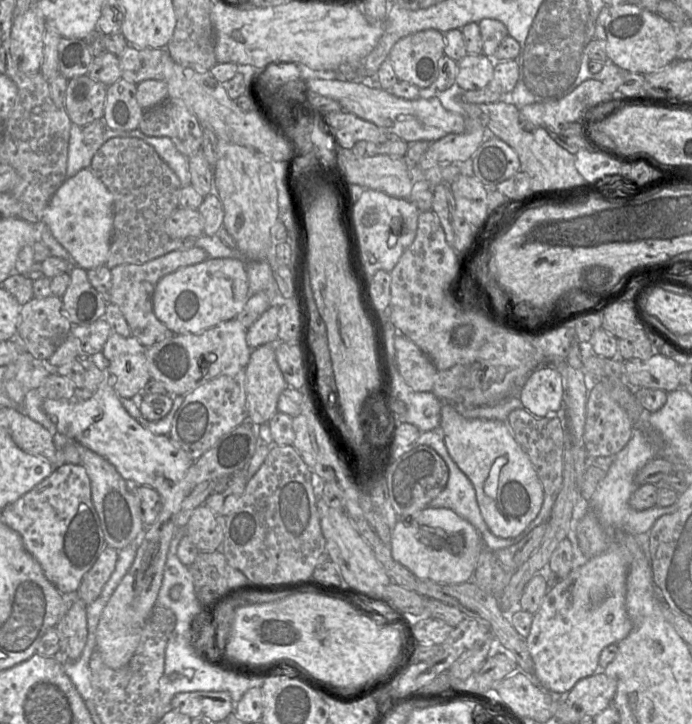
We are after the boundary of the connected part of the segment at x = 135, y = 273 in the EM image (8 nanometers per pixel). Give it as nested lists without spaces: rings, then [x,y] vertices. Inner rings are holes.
[[[193,247],[187,250],[171,251],[143,264],[122,264],[110,269],[112,276],[112,290],[110,300],[112,303],[119,307],[125,319],[127,320],[131,330],[131,336],[138,339],[144,347],[148,347],[155,343],[164,341],[175,335],[172,330],[170,330],[156,317],[153,310],[153,295],[159,280],[165,275],[178,270],[179,268],[203,262],[208,258],[208,254],[205,250],[202,248]]]

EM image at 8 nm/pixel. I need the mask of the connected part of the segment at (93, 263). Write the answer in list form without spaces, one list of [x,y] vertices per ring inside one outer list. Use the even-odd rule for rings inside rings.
[[[90,169],[67,178],[43,210],[41,221],[69,252],[76,266],[89,270],[106,264],[113,236],[114,198]]]

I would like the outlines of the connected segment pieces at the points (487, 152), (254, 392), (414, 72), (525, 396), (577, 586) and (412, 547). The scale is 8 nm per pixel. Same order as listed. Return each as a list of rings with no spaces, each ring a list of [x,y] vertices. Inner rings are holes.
[[[488,136],[470,159],[473,176],[490,189],[520,170],[515,150],[495,136]]]
[[[275,345],[252,349],[245,367],[245,392],[248,420],[251,424],[268,423],[276,414],[281,392],[287,387],[275,357]]]
[[[434,29],[401,38],[389,54],[398,80],[418,88],[428,88],[438,77],[445,43],[444,34]]]
[[[555,365],[541,366],[532,371],[519,391],[523,408],[537,417],[560,414],[564,384]]]
[[[613,546],[604,553],[590,559],[584,565],[573,569],[564,579],[557,579],[552,587],[547,587],[547,593],[544,596],[538,611],[533,615],[532,626],[529,635],[526,637],[526,644],[533,661],[534,675],[540,685],[550,691],[553,695],[565,695],[581,679],[596,673],[599,665],[599,656],[601,651],[611,645],[618,644],[626,638],[633,628],[632,621],[626,609],[626,578],[629,569],[629,553],[624,546]]]
[[[426,508],[409,519],[400,519],[391,534],[391,555],[415,576],[436,583],[470,581],[484,543],[477,529],[446,508]]]

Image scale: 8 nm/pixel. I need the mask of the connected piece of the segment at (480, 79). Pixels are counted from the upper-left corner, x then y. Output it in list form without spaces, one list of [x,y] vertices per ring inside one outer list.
[[[467,54],[457,62],[455,83],[465,91],[485,88],[493,77],[494,66],[495,61],[483,54]]]

